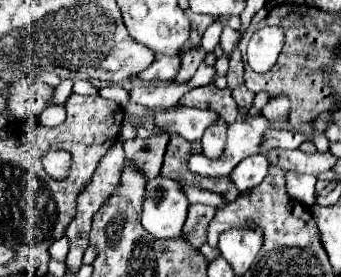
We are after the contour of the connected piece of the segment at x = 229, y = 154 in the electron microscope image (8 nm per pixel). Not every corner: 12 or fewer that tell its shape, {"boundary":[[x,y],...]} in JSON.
{"boundary":[[238,117],[228,125],[220,161],[196,153],[188,169],[202,177],[230,175],[260,153],[270,119]]}

